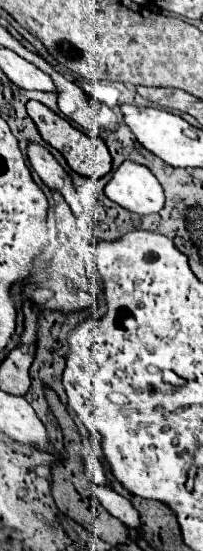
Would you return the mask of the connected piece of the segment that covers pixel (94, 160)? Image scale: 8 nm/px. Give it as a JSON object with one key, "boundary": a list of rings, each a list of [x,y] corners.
{"boundary":[[[31,100],[31,102],[27,104],[27,112],[29,112],[31,120],[35,122],[35,126],[37,126],[41,138],[43,138],[49,146],[53,146],[55,150],[59,150],[59,152],[63,154],[63,158],[67,160],[67,164],[69,164],[69,168],[71,168],[73,172],[77,172],[77,174],[81,174],[81,176],[87,176],[87,178],[91,178],[91,180],[99,180],[99,178],[103,178],[105,174],[109,174],[109,170],[111,170],[111,156],[109,156],[107,146],[105,146],[101,140],[91,138],[91,136],[87,136],[85,132],[77,130],[77,128],[71,126],[67,120],[59,118],[53,110],[47,110],[47,106],[43,106],[41,102]]]}

